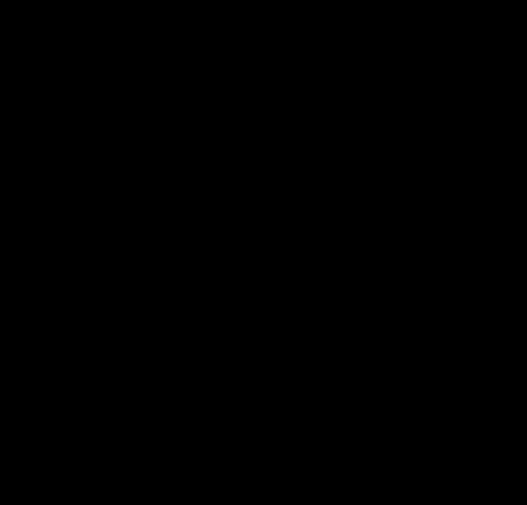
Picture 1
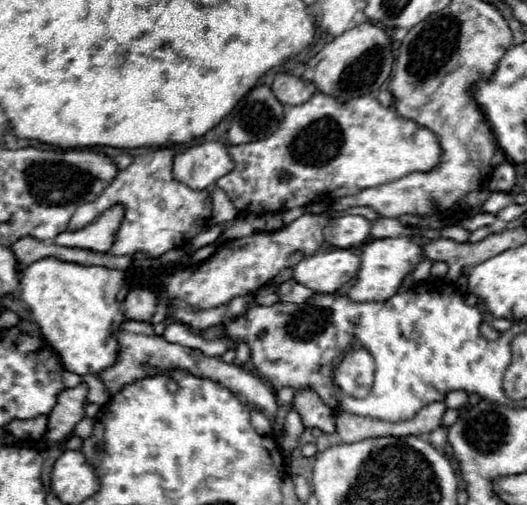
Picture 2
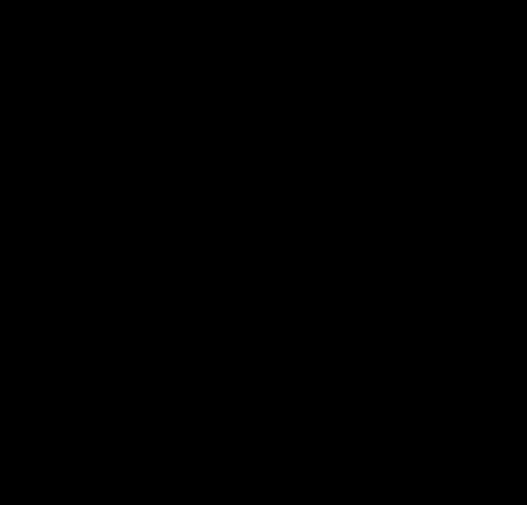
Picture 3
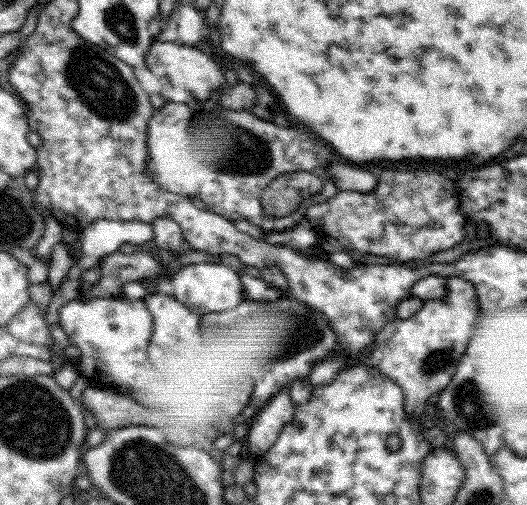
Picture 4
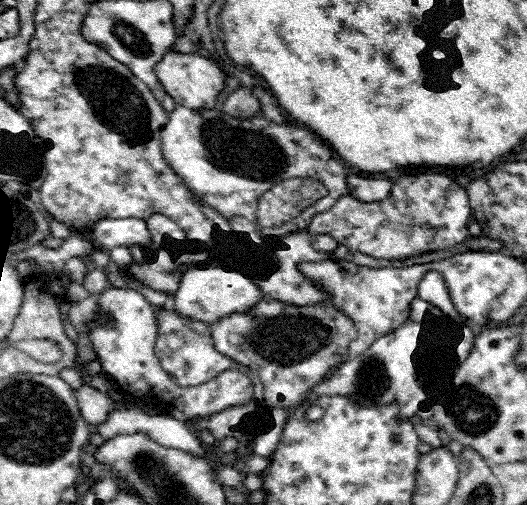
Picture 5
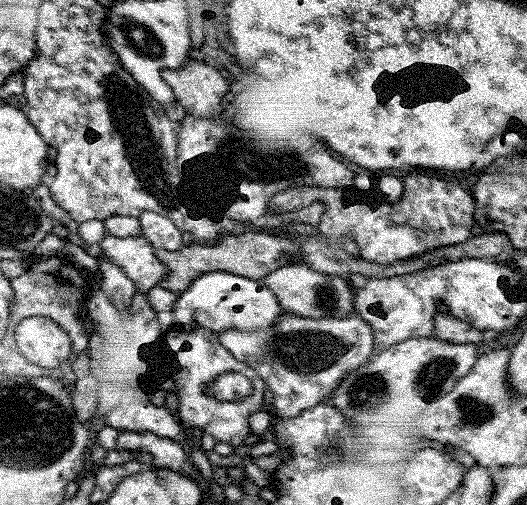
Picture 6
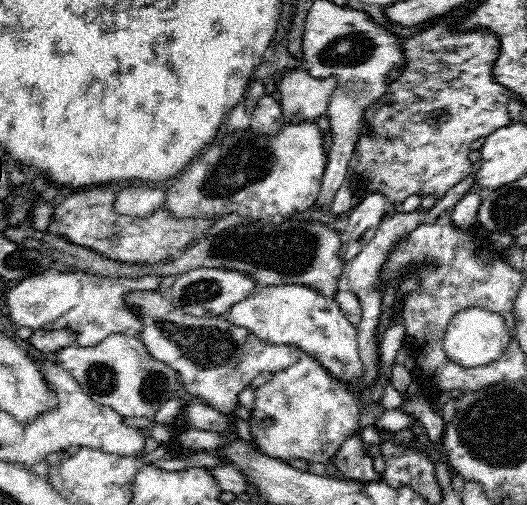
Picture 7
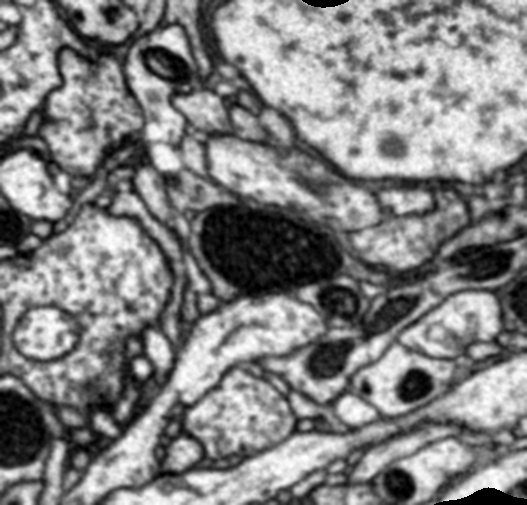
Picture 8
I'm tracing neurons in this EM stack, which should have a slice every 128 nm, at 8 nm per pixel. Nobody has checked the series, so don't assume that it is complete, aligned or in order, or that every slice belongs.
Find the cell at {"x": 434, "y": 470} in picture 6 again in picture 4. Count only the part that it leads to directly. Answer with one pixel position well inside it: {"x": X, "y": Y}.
{"x": 443, "y": 474}

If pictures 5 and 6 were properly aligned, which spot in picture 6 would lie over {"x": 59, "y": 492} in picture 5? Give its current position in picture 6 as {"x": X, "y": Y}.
{"x": 62, "y": 493}

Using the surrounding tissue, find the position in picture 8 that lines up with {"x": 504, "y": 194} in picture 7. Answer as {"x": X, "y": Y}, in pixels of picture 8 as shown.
{"x": 17, "y": 211}

